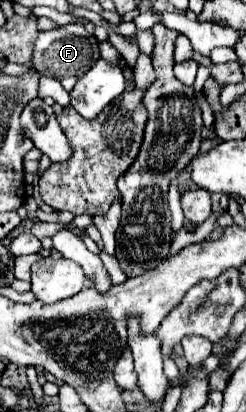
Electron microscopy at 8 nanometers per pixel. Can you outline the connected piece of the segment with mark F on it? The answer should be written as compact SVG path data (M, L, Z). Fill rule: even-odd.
M73 22L67 26L59 26L49 32L41 32L37 36L37 40L33 44L33 56L27 66L37 70L43 76L51 76L51 78L59 80L61 86L67 92L71 92L71 88L79 80L79 76L83 76L83 72L87 72L87 68L91 68L91 64L95 64L95 60L99 60L99 52L93 52L93 44L97 46L99 42L93 34L89 34L85 30L83 24Z

